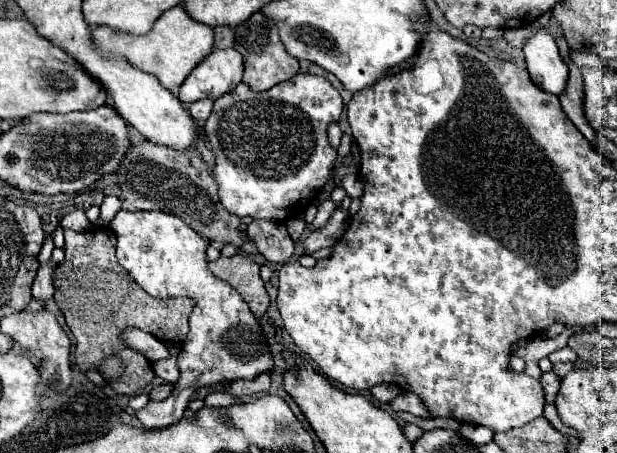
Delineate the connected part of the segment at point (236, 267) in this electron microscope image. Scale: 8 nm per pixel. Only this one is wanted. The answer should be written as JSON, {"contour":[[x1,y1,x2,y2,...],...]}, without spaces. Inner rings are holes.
{"contour":[[238,254,232,258,221,257,209,262,208,266,220,280,228,282,242,294,242,298,246,300,246,304,250,306,256,318,260,318,266,312,270,300,264,282,260,278,260,266,254,260]]}

